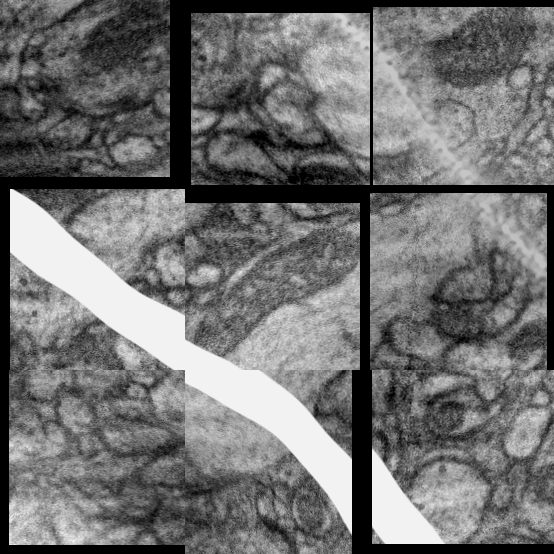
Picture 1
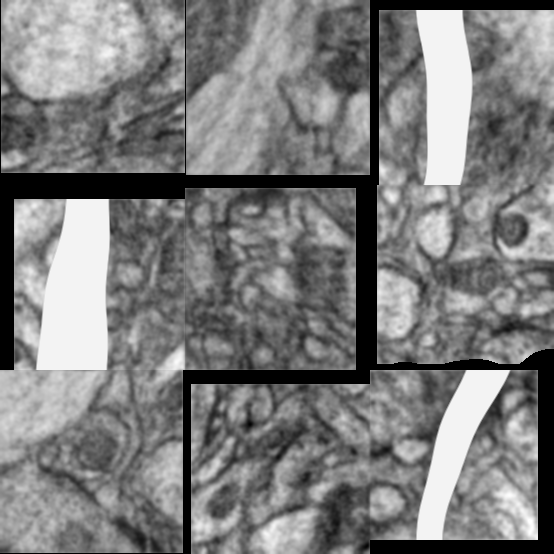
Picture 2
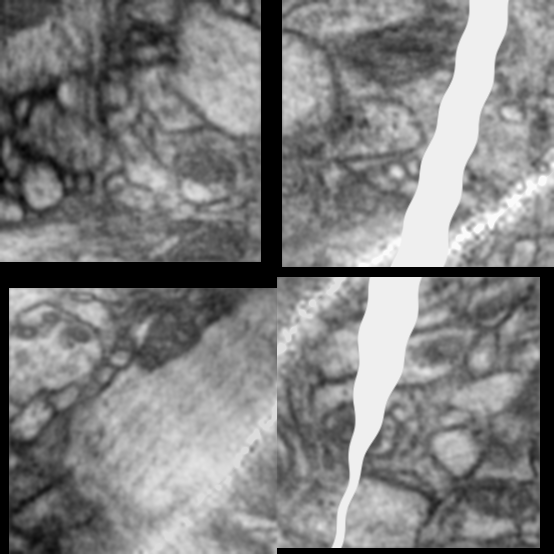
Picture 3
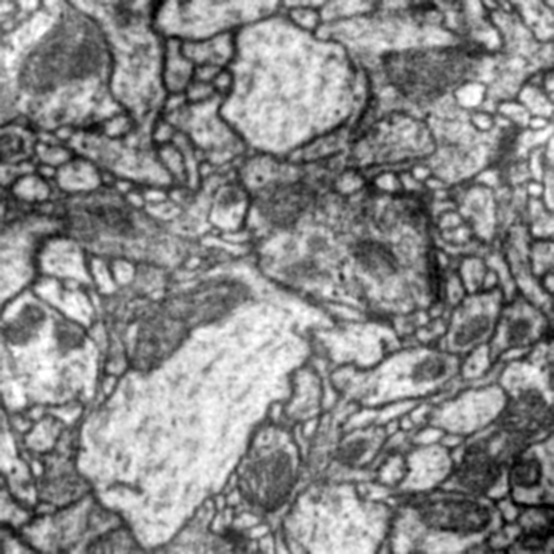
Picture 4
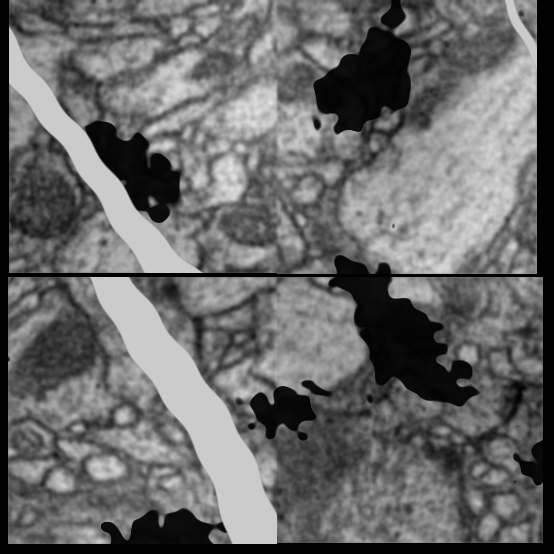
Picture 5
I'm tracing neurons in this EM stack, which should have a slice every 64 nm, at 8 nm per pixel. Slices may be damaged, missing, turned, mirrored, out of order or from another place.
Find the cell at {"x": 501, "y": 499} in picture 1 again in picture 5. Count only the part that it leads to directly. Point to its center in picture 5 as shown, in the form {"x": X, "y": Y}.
{"x": 196, "y": 167}

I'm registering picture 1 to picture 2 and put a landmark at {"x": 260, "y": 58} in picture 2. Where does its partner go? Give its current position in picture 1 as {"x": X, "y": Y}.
{"x": 347, "y": 298}

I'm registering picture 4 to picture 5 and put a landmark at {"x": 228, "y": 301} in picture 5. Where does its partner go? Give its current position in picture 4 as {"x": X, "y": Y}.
{"x": 195, "y": 32}

